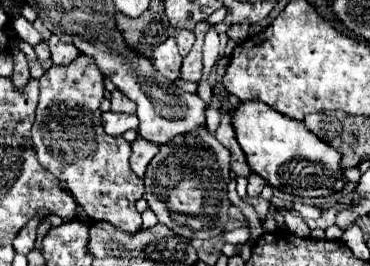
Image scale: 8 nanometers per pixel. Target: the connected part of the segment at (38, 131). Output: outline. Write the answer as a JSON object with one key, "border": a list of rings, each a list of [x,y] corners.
{"border":[[[78,56],[68,66],[52,66],[40,78],[40,102],[36,108],[36,120],[32,124],[32,144],[38,156],[38,162],[50,170],[74,196],[74,200],[84,208],[84,212],[98,222],[110,222],[122,232],[134,234],[142,226],[142,216],[136,210],[136,202],[144,196],[144,180],[138,178],[130,164],[130,144],[122,136],[108,136],[100,122],[100,102],[104,98],[104,76],[88,56]]]}

